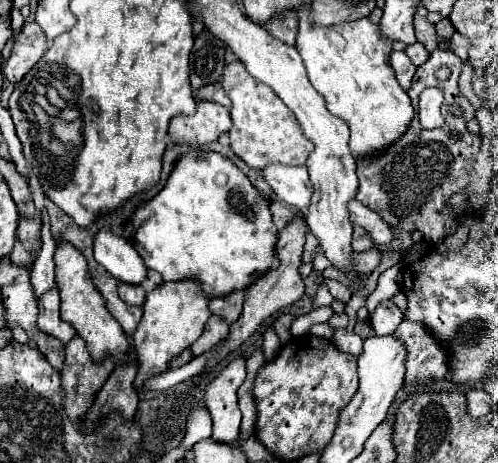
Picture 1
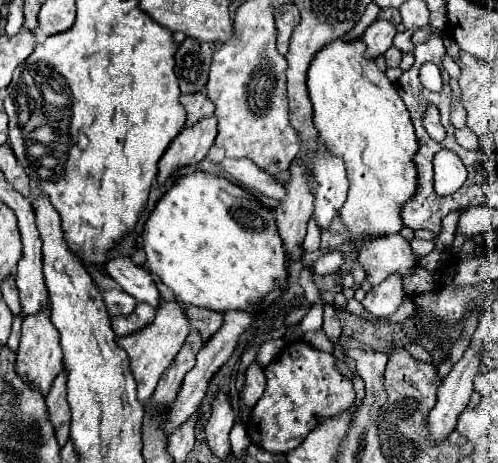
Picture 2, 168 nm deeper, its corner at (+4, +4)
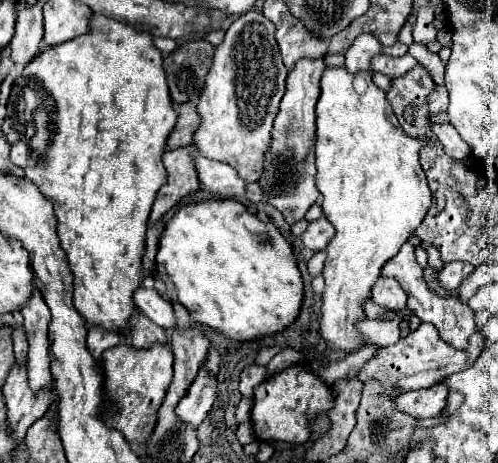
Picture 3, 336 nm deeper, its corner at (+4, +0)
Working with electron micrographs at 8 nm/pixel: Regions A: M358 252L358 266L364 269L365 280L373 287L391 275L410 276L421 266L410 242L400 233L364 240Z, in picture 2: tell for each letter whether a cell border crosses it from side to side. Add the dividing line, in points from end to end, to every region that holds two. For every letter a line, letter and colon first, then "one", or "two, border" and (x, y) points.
A: one

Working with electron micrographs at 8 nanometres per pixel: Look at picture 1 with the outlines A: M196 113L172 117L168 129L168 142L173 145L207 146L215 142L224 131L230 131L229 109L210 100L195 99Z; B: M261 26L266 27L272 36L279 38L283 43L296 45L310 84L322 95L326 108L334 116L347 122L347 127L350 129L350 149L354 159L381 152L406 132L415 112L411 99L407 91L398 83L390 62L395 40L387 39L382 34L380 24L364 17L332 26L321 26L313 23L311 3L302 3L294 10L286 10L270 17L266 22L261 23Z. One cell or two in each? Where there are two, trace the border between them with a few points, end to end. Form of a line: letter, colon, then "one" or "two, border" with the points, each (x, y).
A: one
B: two, border (294, 10), (293, 12), (297, 16), (298, 29), (295, 44)

